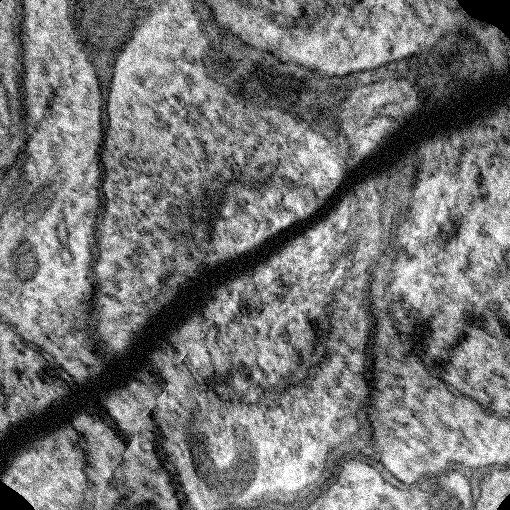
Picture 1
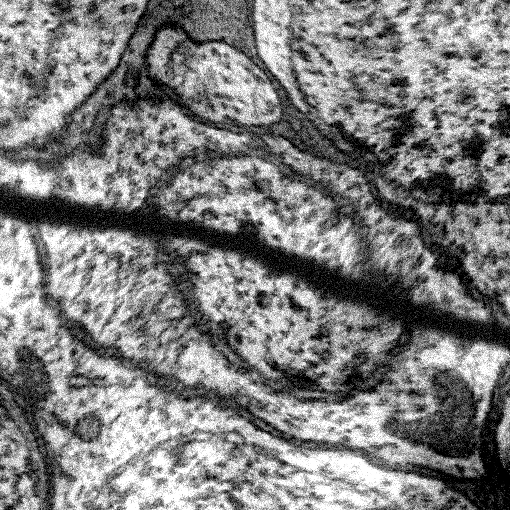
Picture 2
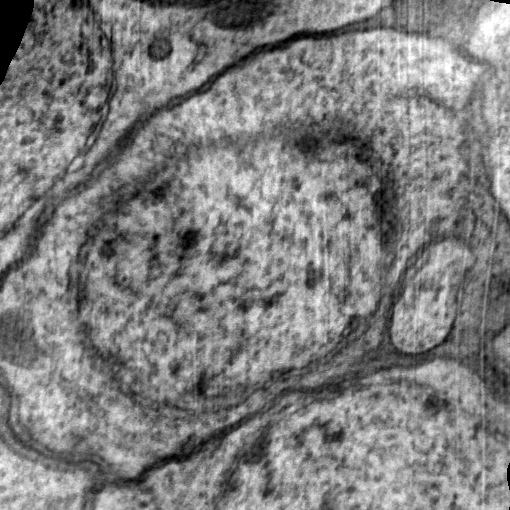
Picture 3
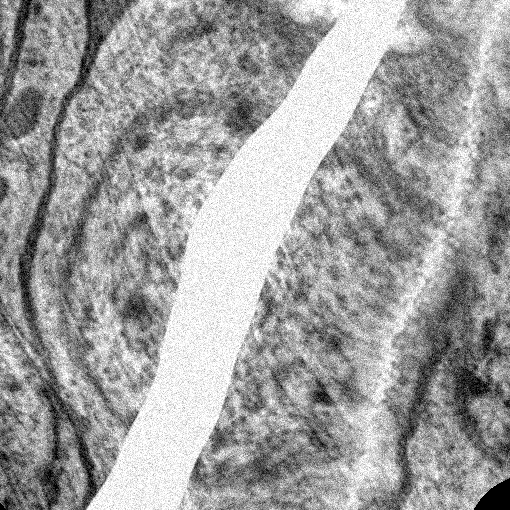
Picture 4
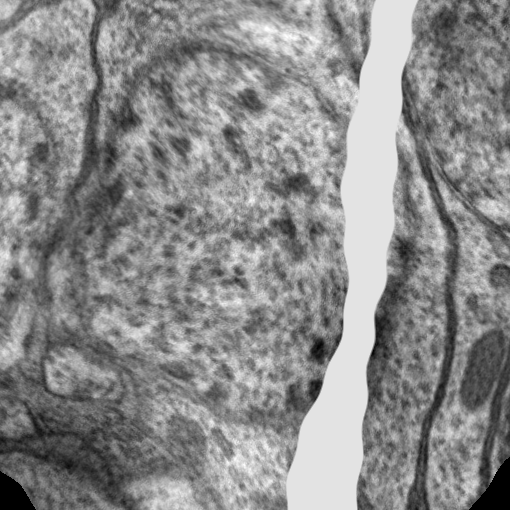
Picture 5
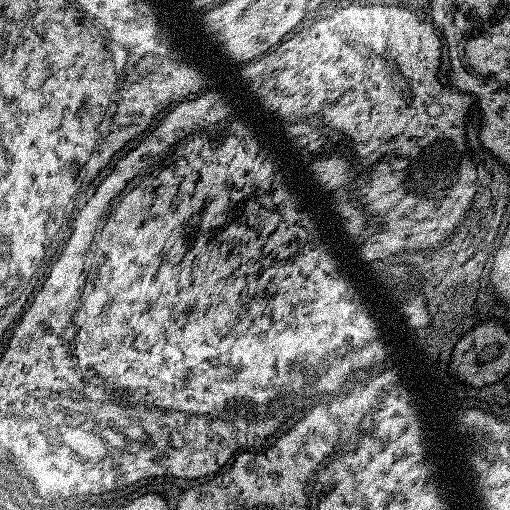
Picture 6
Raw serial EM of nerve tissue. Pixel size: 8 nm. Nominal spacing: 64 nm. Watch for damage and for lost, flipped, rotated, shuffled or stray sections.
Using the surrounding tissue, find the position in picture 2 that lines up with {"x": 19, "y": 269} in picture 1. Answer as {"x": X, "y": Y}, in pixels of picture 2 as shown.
{"x": 87, "y": 437}

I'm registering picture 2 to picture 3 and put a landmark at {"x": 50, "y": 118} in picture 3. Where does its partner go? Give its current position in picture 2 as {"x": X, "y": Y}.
{"x": 198, "y": 489}

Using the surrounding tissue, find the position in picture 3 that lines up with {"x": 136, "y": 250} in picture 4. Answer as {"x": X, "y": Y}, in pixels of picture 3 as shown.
{"x": 224, "y": 217}

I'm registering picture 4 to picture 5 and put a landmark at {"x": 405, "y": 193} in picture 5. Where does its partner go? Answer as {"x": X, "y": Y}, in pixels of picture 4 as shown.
{"x": 63, "y": 312}

